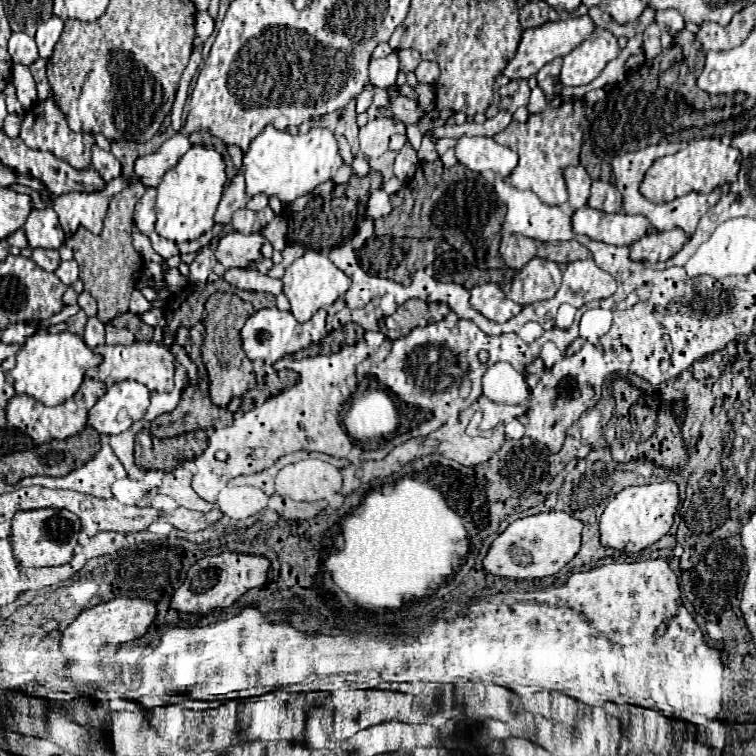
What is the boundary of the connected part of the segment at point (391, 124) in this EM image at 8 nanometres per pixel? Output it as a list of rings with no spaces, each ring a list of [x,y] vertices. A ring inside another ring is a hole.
[[[377,116],[375,120],[369,120],[365,126],[359,128],[361,152],[369,158],[379,158],[381,154],[387,152],[389,138],[395,132],[403,132],[403,128],[405,128],[403,124],[387,116]]]

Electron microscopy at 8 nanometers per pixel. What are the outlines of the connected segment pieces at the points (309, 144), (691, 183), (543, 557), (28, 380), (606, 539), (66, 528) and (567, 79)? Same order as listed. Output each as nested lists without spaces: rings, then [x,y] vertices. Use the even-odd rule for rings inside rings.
[[[273,126],[265,130],[249,144],[249,150],[243,154],[243,176],[247,182],[247,196],[257,194],[277,196],[283,204],[293,202],[299,196],[313,192],[321,182],[333,178],[343,164],[335,136],[325,128],[313,128],[307,134],[289,134]]]
[[[717,138],[691,140],[689,146],[679,150],[677,154],[657,158],[651,164],[651,168],[645,172],[645,178],[639,186],[639,190],[649,202],[655,202],[655,204],[671,202],[673,198],[689,194],[691,190],[709,194],[713,188],[737,180],[739,164],[741,164],[741,154],[735,148],[723,144],[721,140],[717,140]]]
[[[557,510],[519,518],[513,524],[509,524],[509,528],[493,540],[483,560],[483,568],[489,574],[517,578],[517,580],[551,576],[559,572],[579,552],[581,530],[583,530],[581,520],[569,516],[567,512],[557,512]]]
[[[43,332],[33,334],[17,352],[17,364],[5,374],[5,380],[15,388],[17,394],[29,394],[45,406],[57,406],[71,398],[83,382],[83,376],[89,368],[101,364],[101,356],[93,354],[81,336],[71,332]]]
[[[671,480],[645,484],[645,486],[627,486],[609,502],[605,512],[601,514],[599,520],[601,544],[611,546],[613,550],[635,554],[655,544],[659,538],[663,538],[669,532],[669,528],[673,526],[677,506],[679,506],[679,490],[677,484]]]
[[[41,508],[41,510],[27,510],[17,512],[13,516],[13,530],[11,530],[11,544],[13,554],[21,562],[21,566],[61,566],[71,560],[73,548],[77,546],[81,524],[79,518],[69,510],[53,510],[53,508]]]
[[[595,30],[583,44],[563,58],[561,84],[583,86],[593,82],[601,70],[619,56],[617,38],[609,30]]]

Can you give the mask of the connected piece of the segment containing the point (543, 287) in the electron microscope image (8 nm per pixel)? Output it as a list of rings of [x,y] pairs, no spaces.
[[[533,258],[529,260],[511,282],[503,284],[503,292],[513,302],[525,306],[539,300],[553,298],[561,286],[561,270],[555,262]]]

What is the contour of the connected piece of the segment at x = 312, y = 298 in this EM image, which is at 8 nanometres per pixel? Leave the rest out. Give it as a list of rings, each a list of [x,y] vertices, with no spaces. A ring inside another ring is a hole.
[[[307,250],[291,266],[287,266],[285,276],[281,280],[283,280],[283,292],[291,302],[291,314],[299,322],[307,322],[319,308],[331,306],[343,292],[347,292],[351,284],[351,280],[327,256],[315,250]]]

